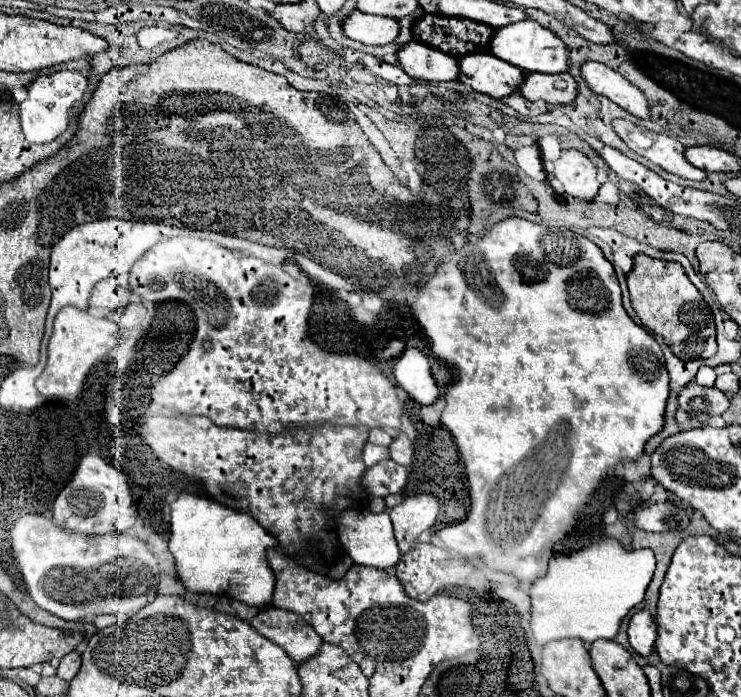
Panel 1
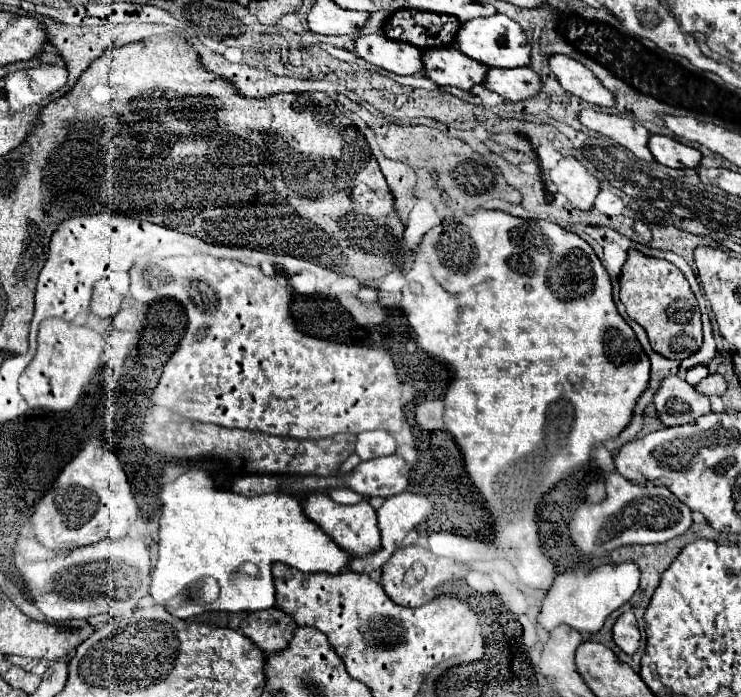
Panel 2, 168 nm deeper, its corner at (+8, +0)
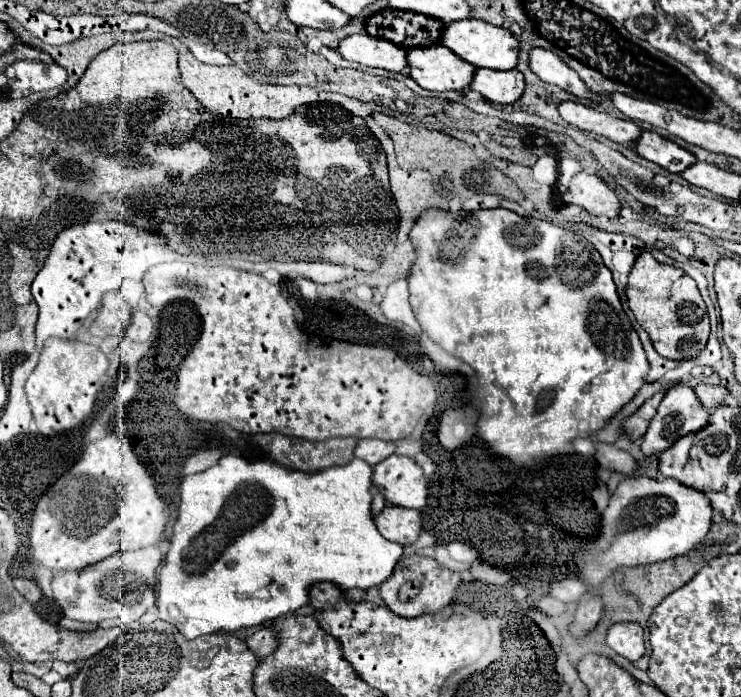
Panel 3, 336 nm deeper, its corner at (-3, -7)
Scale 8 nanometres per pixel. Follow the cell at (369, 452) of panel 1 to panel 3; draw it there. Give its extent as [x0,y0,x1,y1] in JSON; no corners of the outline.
[158,458,402,640]

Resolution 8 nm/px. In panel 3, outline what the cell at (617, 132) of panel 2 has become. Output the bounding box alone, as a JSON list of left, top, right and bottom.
[558,100,642,148]

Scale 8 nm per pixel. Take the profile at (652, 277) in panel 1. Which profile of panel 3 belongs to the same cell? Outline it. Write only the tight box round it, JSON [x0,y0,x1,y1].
[626,252,710,360]

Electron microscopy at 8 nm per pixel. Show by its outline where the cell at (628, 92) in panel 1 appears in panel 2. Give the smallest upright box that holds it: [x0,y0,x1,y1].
[549,55,615,107]

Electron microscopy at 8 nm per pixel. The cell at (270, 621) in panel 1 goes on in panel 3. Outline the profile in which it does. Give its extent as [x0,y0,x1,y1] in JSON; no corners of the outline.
[246,628,276,660]

